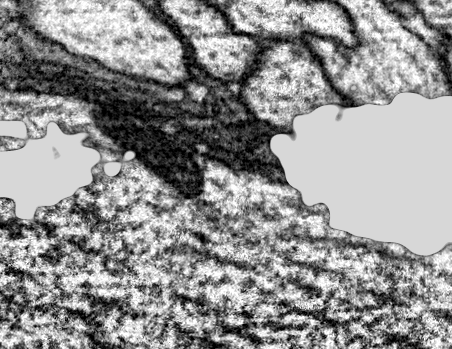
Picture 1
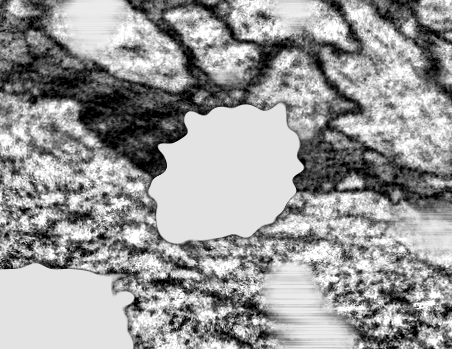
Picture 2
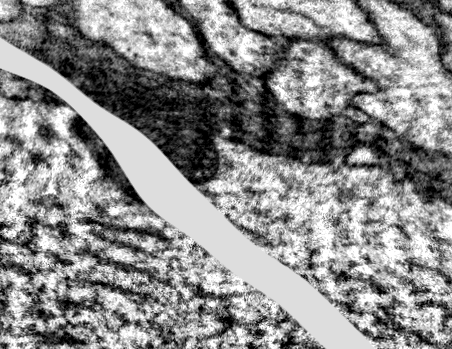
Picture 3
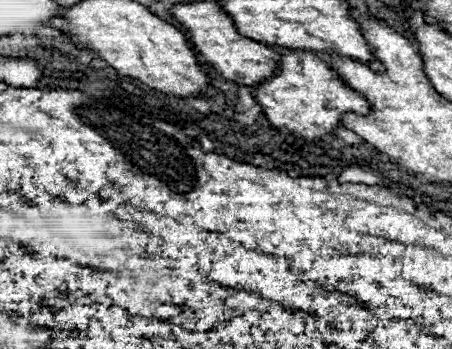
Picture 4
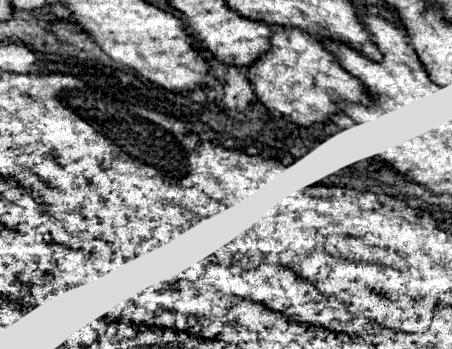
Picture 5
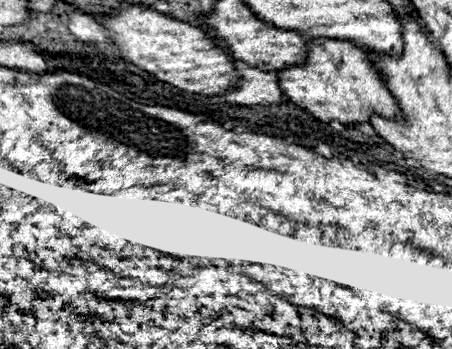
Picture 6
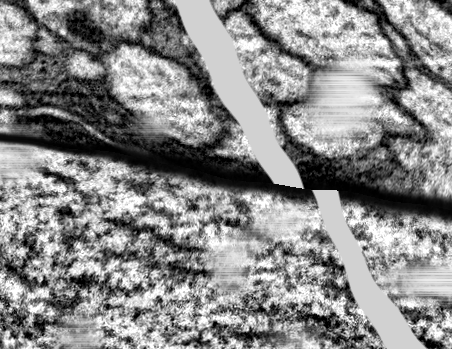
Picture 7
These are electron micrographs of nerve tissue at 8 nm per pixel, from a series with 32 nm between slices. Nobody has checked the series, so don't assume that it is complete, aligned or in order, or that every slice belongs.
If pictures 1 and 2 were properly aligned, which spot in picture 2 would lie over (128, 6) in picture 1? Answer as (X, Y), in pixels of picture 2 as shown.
(130, 16)

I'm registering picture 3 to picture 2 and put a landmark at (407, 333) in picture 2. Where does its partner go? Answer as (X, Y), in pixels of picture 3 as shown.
(437, 325)

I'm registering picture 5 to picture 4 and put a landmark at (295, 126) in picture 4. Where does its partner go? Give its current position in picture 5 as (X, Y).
(285, 108)

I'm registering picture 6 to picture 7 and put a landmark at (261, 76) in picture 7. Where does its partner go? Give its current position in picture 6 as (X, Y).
(260, 51)

